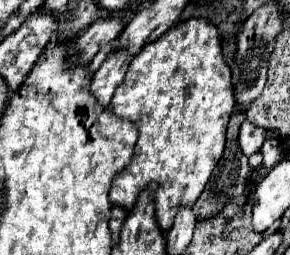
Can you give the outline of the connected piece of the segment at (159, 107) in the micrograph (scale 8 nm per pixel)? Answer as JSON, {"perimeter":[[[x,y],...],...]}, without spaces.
{"perimeter":[[[191,18],[145,46],[131,60],[111,100],[111,112],[133,122],[139,138],[131,164],[115,178],[109,190],[109,200],[115,206],[131,210],[139,194],[155,182],[155,218],[159,228],[167,232],[179,208],[195,204],[219,162],[233,106],[231,72],[223,60],[221,38],[213,24],[203,18]]]}

